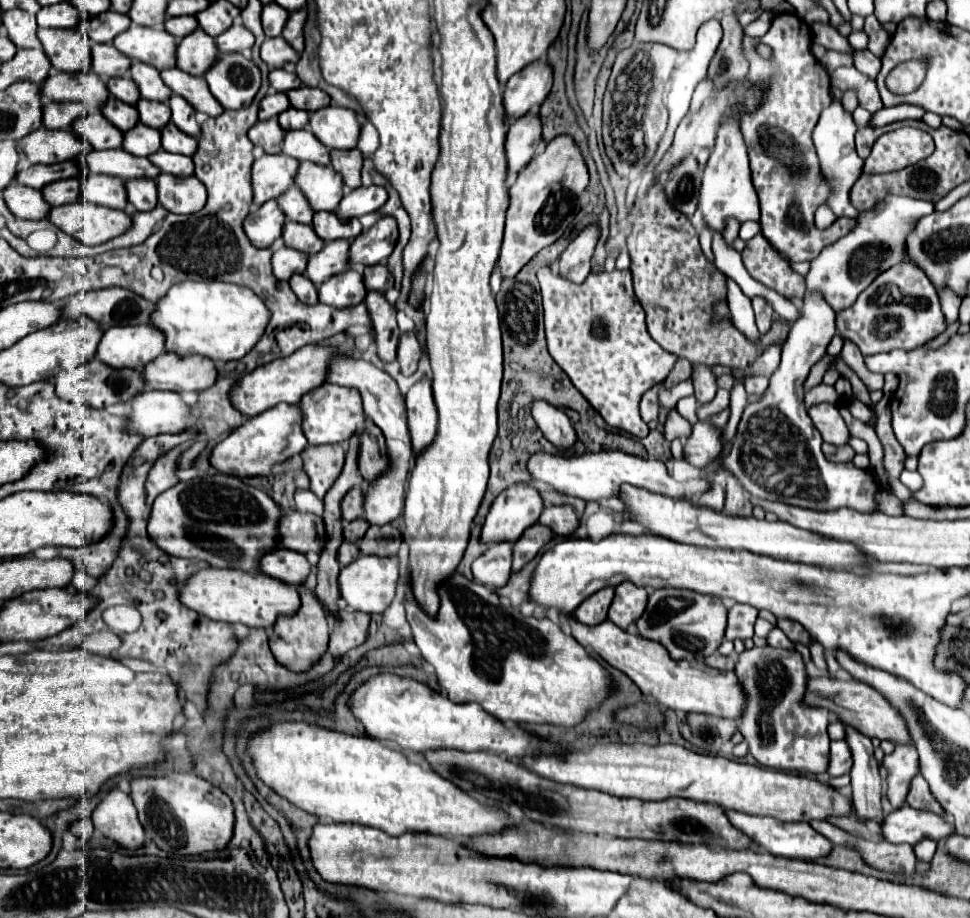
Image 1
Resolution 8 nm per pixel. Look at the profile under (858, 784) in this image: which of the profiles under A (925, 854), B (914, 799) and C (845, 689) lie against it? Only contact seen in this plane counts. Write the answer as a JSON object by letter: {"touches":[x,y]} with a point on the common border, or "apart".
{"A":"apart","B":"apart","C":{"touches":[858,730]}}

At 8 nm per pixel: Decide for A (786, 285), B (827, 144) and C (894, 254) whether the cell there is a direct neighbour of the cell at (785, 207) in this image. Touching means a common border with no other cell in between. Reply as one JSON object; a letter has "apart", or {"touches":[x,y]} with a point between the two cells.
{"A":{"touches":[771,243]},"B":{"touches":[817,153]},"C":{"touches":[832,242]}}

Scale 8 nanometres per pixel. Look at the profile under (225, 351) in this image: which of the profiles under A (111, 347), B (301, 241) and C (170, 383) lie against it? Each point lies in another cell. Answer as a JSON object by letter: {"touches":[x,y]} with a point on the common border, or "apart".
{"A":{"touches":[164,334]},"B":"apart","C":{"touches":[192,354]}}

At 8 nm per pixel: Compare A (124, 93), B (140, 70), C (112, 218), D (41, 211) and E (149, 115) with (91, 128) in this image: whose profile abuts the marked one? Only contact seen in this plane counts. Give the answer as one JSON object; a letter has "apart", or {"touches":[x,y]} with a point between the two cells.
{"A":"apart","B":"apart","C":"apart","D":"apart","E":"apart"}

